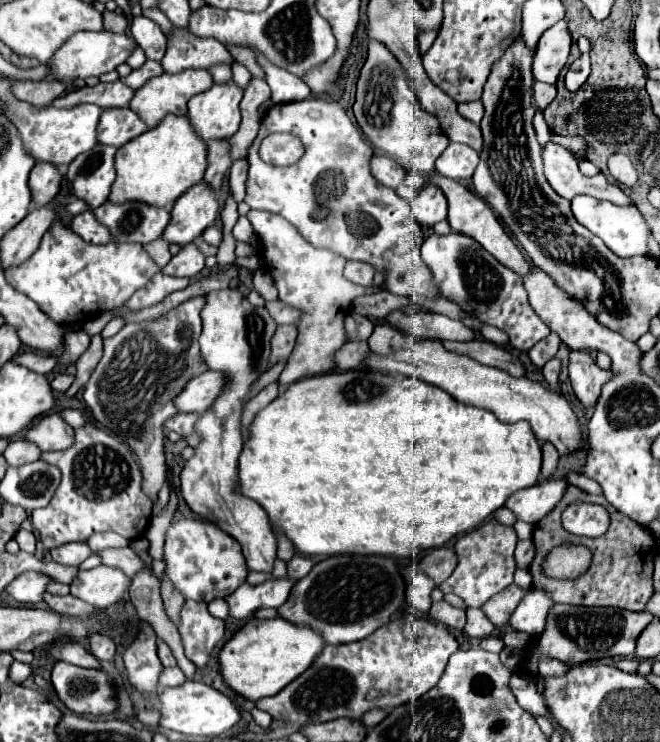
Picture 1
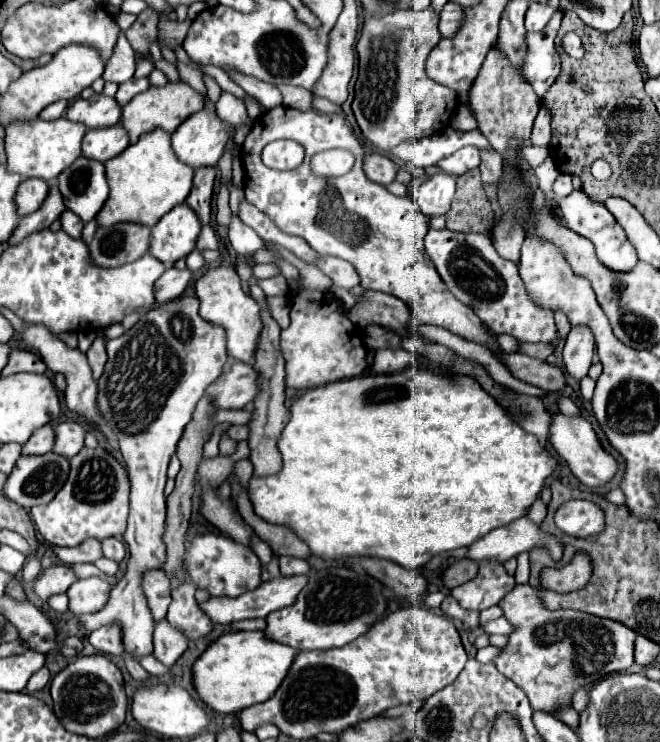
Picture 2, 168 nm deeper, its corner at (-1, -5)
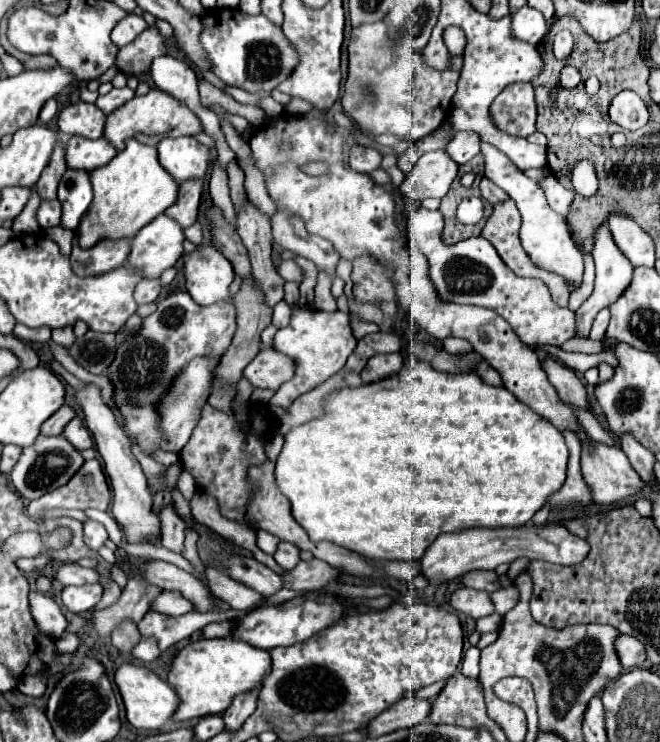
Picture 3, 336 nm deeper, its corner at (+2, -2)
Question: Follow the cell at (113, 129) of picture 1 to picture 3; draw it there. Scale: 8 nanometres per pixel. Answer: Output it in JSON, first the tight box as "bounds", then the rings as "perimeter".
{"bounds":[67,136,117,170],"perimeter":[[[71,136],[67,140],[67,166],[69,168],[81,168],[81,170],[95,170],[99,166],[105,166],[115,154],[117,148],[107,138],[83,138],[83,136]]]}

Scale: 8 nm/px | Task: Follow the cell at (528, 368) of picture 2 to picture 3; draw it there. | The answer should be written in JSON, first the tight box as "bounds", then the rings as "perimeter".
{"bounds":[541,358,587,408],"perimeter":[[[553,358],[541,360],[541,368],[545,370],[549,382],[553,384],[553,388],[557,390],[559,398],[565,404],[575,404],[579,408],[587,408],[585,386],[581,384],[581,380],[575,376],[575,372],[571,368],[563,366],[561,362],[557,362]]]}

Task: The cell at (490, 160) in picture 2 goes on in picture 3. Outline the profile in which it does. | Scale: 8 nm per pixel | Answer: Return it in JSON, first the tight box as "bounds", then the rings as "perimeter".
{"bounds":[479,176,505,204],"perimeter":[[[487,176],[481,178],[479,190],[481,190],[481,196],[483,196],[487,202],[491,202],[491,204],[497,204],[497,202],[505,200],[505,192],[503,192],[497,184],[493,184]]]}

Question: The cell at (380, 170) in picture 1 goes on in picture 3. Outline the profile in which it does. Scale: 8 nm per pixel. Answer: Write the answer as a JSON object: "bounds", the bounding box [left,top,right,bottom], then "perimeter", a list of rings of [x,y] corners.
{"bounds":[349,146,383,174],"perimeter":[[[353,146],[349,152],[349,166],[363,174],[371,174],[373,170],[377,170],[381,166],[381,160],[383,154],[369,146]]]}

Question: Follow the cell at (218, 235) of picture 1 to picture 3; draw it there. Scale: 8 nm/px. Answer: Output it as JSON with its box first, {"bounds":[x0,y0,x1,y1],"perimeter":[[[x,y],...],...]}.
{"bounds":[185,222,203,246],"perimeter":[[[195,222],[193,226],[185,228],[185,236],[187,236],[187,240],[191,240],[193,244],[201,246],[201,244],[203,244],[203,226],[201,226],[199,222]]]}

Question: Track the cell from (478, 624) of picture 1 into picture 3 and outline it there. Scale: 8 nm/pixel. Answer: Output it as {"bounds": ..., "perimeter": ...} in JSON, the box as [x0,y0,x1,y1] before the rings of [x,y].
{"bounds":[489,586,517,614],"perimeter":[[[509,586],[509,588],[501,588],[501,590],[495,590],[489,594],[491,596],[491,602],[495,606],[495,612],[497,614],[505,614],[509,612],[515,604],[517,604],[517,590],[515,586]]]}

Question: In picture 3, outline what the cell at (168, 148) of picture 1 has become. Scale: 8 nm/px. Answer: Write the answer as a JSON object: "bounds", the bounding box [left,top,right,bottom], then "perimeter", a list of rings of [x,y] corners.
{"bounds":[77,138,179,246],"perimeter":[[[129,138],[125,150],[121,150],[109,164],[93,170],[91,182],[95,192],[93,206],[89,206],[77,228],[77,234],[81,234],[81,246],[91,246],[97,238],[133,238],[145,224],[173,206],[179,194],[179,184],[161,168],[157,150],[135,138]]]}

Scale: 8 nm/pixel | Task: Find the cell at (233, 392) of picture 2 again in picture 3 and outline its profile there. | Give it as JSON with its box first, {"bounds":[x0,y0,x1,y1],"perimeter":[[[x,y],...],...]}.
{"bounds":[245,348,293,390],"perimeter":[[[273,348],[261,350],[245,368],[245,378],[251,382],[253,388],[279,390],[279,386],[285,384],[291,376],[293,376],[293,362],[277,354],[277,350]]]}

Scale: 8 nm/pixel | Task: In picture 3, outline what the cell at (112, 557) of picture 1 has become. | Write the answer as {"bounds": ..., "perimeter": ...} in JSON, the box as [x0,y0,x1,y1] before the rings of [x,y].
{"bounds":[151,590,193,616],"perimeter":[[[163,590],[159,596],[153,598],[151,610],[163,612],[169,616],[177,616],[177,614],[191,612],[193,606],[189,606],[189,600],[185,600],[177,590]]]}

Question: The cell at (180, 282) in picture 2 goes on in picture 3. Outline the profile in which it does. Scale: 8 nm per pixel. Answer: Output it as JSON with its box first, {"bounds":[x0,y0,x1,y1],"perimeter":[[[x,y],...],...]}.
{"bounds":[135,278,163,304],"perimeter":[[[145,278],[145,280],[141,280],[141,282],[137,284],[137,290],[135,290],[137,304],[157,302],[161,290],[163,290],[163,286],[161,286],[161,280],[159,280],[159,278]]]}

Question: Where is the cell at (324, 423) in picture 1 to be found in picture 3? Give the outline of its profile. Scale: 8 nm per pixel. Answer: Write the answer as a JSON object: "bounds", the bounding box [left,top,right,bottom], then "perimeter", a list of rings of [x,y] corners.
{"bounds":[277,360,567,560],"perimeter":[[[411,360],[407,366],[385,380],[377,380],[371,384],[361,384],[355,388],[339,388],[323,398],[323,416],[295,426],[285,434],[283,450],[277,458],[277,486],[291,502],[293,518],[305,528],[313,542],[331,540],[335,544],[345,544],[351,550],[361,550],[363,556],[375,560],[421,560],[431,542],[445,532],[465,530],[465,528],[503,528],[503,526],[523,526],[533,514],[547,502],[547,498],[561,488],[565,482],[567,470],[567,446],[561,432],[547,420],[535,414],[529,406],[519,402],[509,390],[487,386],[473,372],[465,374],[449,374],[439,372],[429,362]]]}

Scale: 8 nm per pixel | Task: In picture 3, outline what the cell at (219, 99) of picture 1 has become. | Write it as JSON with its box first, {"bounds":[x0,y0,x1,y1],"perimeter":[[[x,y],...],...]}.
{"bounds":[157,136,211,184],"perimeter":[[[179,136],[179,138],[163,138],[157,144],[159,150],[159,162],[161,166],[181,184],[189,178],[203,178],[211,164],[211,150],[207,146],[201,146],[193,136]]]}

